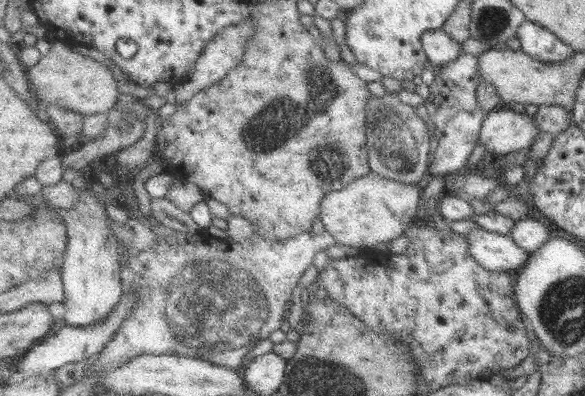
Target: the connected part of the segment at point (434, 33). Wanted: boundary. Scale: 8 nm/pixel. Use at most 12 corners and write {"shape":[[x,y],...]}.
{"shape":[[441,28],[419,39],[429,64],[456,61],[460,45]]}

